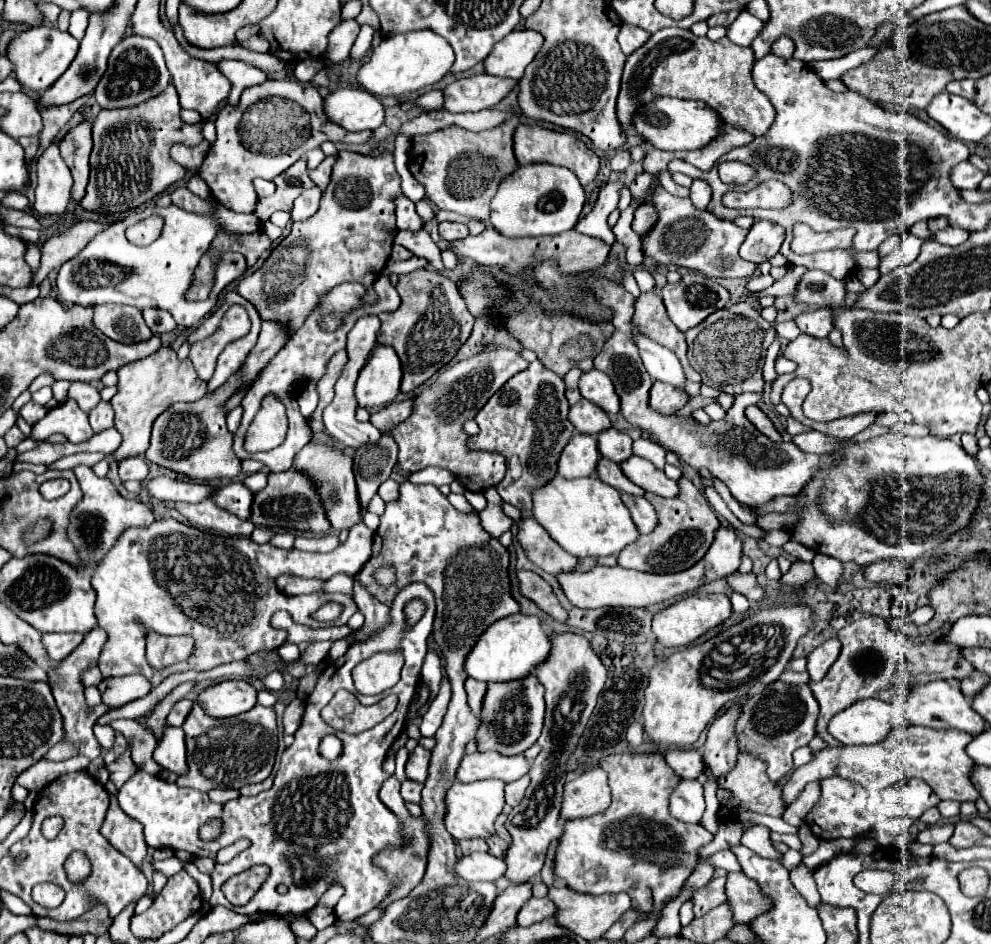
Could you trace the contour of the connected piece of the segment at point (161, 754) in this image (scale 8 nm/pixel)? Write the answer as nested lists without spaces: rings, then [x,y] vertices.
[[[166,726],[152,758],[164,768],[174,774],[182,774],[186,770],[186,746],[184,746],[184,732],[182,728]]]

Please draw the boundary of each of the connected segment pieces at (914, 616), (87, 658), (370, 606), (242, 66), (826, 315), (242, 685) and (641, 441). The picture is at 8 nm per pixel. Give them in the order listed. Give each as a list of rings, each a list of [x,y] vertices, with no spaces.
[[[918,606],[912,614],[910,614],[910,620],[914,624],[926,624],[930,618],[934,616],[934,610],[930,606]]]
[[[92,628],[82,644],[70,652],[62,662],[58,662],[52,668],[48,668],[48,684],[50,684],[50,690],[52,690],[52,696],[58,704],[58,710],[64,718],[64,726],[66,726],[66,740],[74,742],[78,748],[80,748],[80,754],[88,756],[90,760],[96,760],[100,754],[102,754],[102,746],[98,742],[98,738],[94,736],[92,732],[92,726],[96,724],[96,720],[107,712],[108,707],[101,703],[97,706],[88,706],[86,704],[86,698],[84,698],[84,688],[82,688],[82,672],[96,666],[98,662],[98,656],[100,656],[100,650],[102,650],[102,644],[106,642],[106,632],[102,632],[102,628]]]
[[[354,580],[354,602],[358,604],[358,610],[364,614],[366,622],[362,626],[362,630],[358,632],[356,642],[364,640],[366,636],[370,636],[370,632],[374,632],[374,628],[378,628],[378,624],[386,624],[388,622],[388,606],[384,606],[382,602],[378,602],[378,598],[374,598],[358,580]]]
[[[223,60],[218,63],[218,68],[232,83],[232,89],[227,98],[227,103],[232,106],[238,105],[245,88],[262,84],[267,80],[264,72],[238,60]]]
[[[810,310],[810,312],[802,312],[796,318],[796,324],[800,328],[800,332],[814,336],[814,338],[826,338],[832,330],[832,322],[830,322],[830,312],[826,310]]]
[[[226,680],[206,686],[196,702],[208,716],[228,718],[248,712],[256,704],[256,690],[244,680]]]
[[[638,438],[638,440],[634,440],[634,444],[632,444],[632,452],[636,454],[636,456],[642,456],[642,458],[646,458],[646,460],[650,460],[656,468],[664,468],[666,466],[666,460],[664,460],[664,456],[666,456],[666,450],[662,448],[662,446],[658,446],[654,440],[650,440],[650,438]]]

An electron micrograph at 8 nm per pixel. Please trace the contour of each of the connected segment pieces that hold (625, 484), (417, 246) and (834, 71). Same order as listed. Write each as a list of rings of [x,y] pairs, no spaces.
[[[600,458],[600,460],[598,460],[598,466],[596,466],[596,474],[598,474],[598,478],[600,478],[602,482],[614,486],[618,492],[628,492],[628,494],[638,494],[638,496],[644,494],[644,490],[638,488],[636,484],[632,484],[632,482],[622,474],[620,466],[618,466],[616,462],[612,462],[612,460]]]
[[[400,230],[396,234],[396,244],[408,248],[414,256],[428,260],[436,270],[442,270],[440,248],[432,242],[432,238],[426,230],[422,230],[422,232],[402,232]]]
[[[862,48],[856,52],[850,52],[848,56],[842,58],[834,58],[834,60],[822,60],[822,62],[810,62],[810,70],[816,72],[822,80],[830,80],[830,78],[840,78],[846,70],[852,70],[864,62],[868,62],[878,48]]]

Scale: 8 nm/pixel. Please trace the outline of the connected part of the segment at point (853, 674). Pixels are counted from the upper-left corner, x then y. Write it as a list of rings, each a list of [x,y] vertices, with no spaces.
[[[868,616],[844,626],[838,632],[838,640],[842,642],[842,650],[838,660],[830,666],[828,674],[820,682],[810,682],[814,698],[820,704],[820,716],[816,732],[828,746],[838,746],[838,742],[826,732],[830,716],[834,712],[854,704],[864,698],[880,698],[890,700],[896,696],[906,696],[908,688],[918,682],[930,680],[960,680],[972,672],[970,664],[962,656],[962,648],[946,642],[946,636],[952,630],[952,622],[944,622],[942,628],[928,634],[922,642],[908,640],[906,634],[890,628],[886,618]]]

